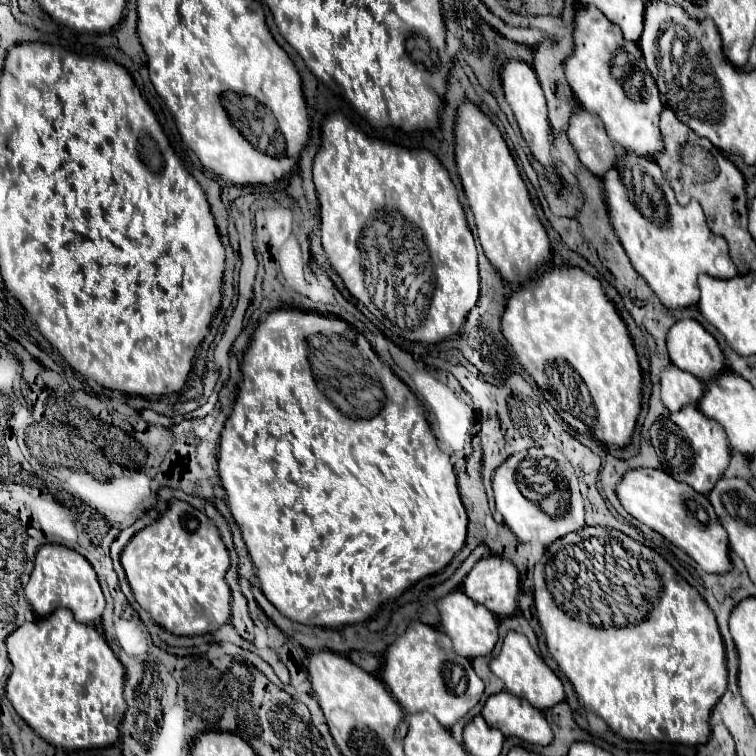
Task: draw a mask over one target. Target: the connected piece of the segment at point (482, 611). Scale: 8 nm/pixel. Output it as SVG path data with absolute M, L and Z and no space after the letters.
M461 589L449 593L439 601L439 613L441 613L441 631L449 635L453 641L455 653L467 659L489 655L497 643L497 617L485 609L483 605L471 601Z

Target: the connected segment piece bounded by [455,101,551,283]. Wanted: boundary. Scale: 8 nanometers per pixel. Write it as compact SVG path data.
M463 101L459 107L455 127L455 161L465 195L475 215L475 225L479 231L477 235L485 257L505 281L527 281L533 273L537 273L537 269L551 261L547 231L535 213L529 191L519 175L505 139L501 137L501 131L471 101Z

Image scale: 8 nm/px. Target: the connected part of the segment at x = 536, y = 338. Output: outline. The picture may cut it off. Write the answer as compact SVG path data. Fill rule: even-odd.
M551 267L521 285L501 317L503 335L557 415L581 435L625 447L641 411L641 367L629 331L601 283L577 267Z

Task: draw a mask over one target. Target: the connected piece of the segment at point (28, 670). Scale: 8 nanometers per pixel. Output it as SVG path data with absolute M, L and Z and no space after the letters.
M57 609L43 619L17 627L7 637L7 647L13 663L13 673L7 681L7 699L37 735L53 747L63 749L109 747L119 739L119 725L127 709L123 699L125 667L93 625L77 623L69 609Z

